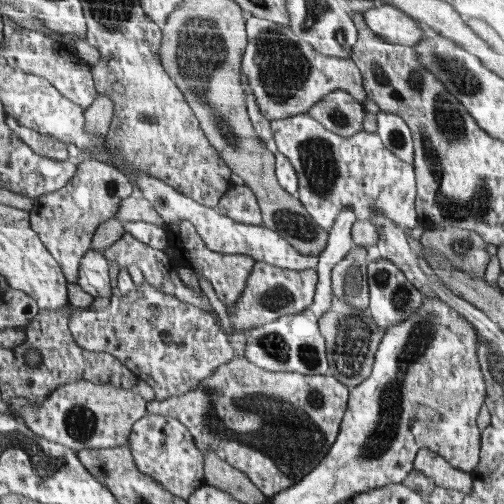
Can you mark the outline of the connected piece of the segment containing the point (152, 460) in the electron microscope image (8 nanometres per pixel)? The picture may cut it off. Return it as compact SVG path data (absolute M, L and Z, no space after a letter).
M146 414L133 427L130 436L130 450L136 466L163 488L178 498L189 501L205 480L205 458L189 433L187 425L171 416Z

